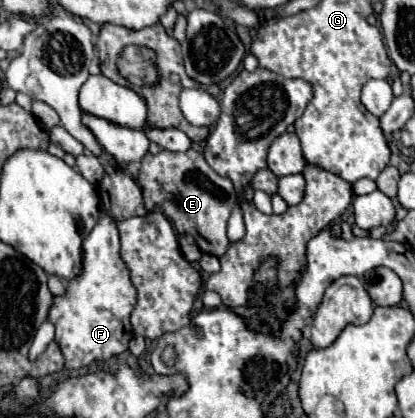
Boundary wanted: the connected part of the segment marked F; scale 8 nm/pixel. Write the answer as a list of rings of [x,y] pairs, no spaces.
[[[103,214],[97,226],[83,242],[83,270],[67,284],[65,296],[57,296],[49,312],[49,322],[55,324],[55,342],[65,356],[65,368],[79,370],[91,362],[109,360],[127,350],[133,338],[129,314],[137,304],[137,288],[121,262],[121,246],[117,234],[117,222]]]

